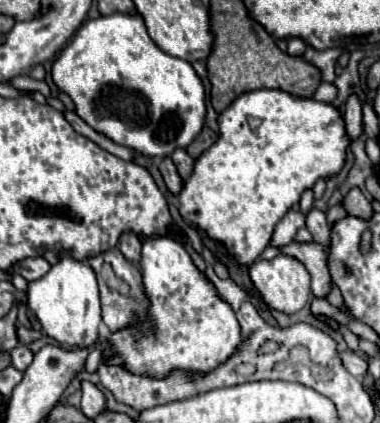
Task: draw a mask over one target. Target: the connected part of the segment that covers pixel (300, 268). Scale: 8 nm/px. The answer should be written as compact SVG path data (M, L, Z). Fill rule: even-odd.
M276 256L272 260L256 260L250 266L250 278L252 278L254 286L258 288L266 306L272 310L278 310L284 314L294 314L300 308L304 308L304 304L310 298L310 274L304 268L304 264L300 264L296 258Z

